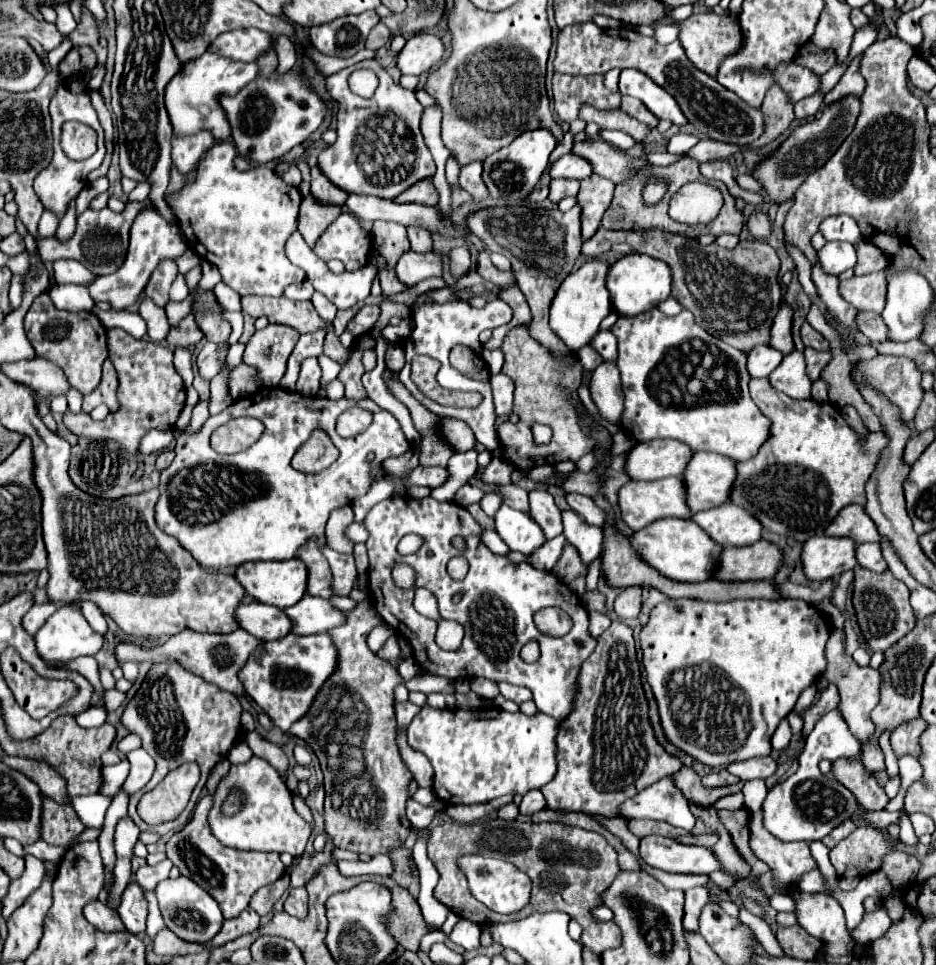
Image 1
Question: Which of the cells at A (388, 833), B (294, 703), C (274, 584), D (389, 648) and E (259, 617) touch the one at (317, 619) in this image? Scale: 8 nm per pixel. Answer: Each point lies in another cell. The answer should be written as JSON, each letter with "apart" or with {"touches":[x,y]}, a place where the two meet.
{"A":{"touches":[339,624]},"B":{"touches":[307,634]},"C":{"touches":[295,602]},"D":"apart","E":{"touches":[289,620]}}

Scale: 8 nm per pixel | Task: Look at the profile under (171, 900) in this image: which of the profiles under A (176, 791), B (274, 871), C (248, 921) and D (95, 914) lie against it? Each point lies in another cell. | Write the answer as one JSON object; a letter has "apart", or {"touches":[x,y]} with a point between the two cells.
{"A":"apart","B":{"touches":[207,893]},"C":{"touches":[218,931]},"D":"apart"}

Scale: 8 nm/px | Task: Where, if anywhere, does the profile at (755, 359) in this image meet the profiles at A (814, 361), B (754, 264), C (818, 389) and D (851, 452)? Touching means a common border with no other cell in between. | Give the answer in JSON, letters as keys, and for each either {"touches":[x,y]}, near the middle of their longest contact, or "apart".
{"A":"apart","B":{"touches":[755,346]},"C":"apart","D":{"touches":[758,378]}}

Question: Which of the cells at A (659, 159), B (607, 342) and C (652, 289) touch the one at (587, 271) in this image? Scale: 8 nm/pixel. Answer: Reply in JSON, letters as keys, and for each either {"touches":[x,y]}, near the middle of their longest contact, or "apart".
{"A":"apart","B":{"touches":[595,336]},"C":{"touches":[607,288]}}

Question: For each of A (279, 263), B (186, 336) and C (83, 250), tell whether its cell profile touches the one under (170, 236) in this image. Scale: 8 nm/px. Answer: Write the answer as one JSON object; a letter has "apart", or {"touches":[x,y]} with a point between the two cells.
{"A":{"touches":[183,235]},"B":"apart","C":{"touches":[128,244]}}

